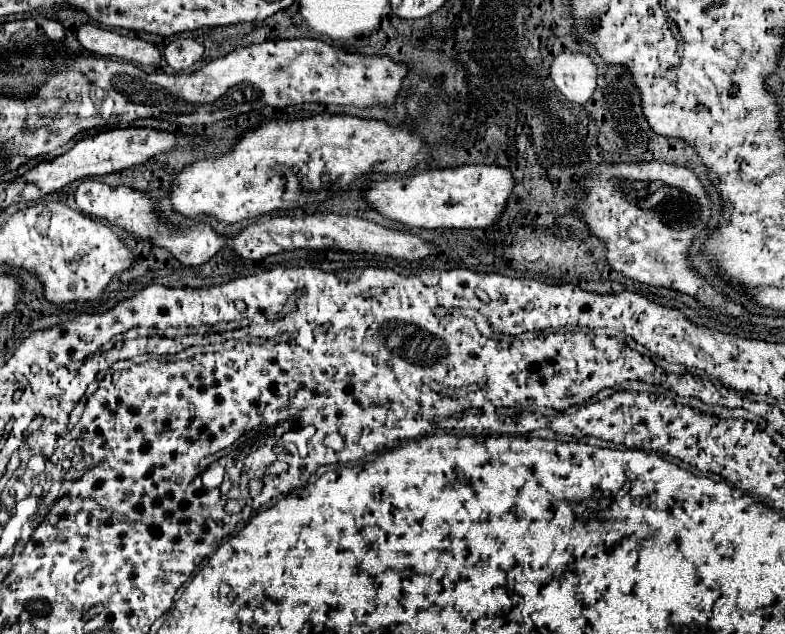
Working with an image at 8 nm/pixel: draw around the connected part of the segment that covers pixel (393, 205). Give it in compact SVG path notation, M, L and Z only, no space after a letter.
M463 165L457 169L437 169L437 171L423 171L403 179L387 179L381 183L373 183L369 191L365 191L365 199L373 205L381 215L389 219L397 219L407 227L423 227L423 229L437 229L437 227L451 227L451 229L487 229L491 223L495 225L505 209L507 199L513 193L513 175L509 169L493 167L493 165Z

